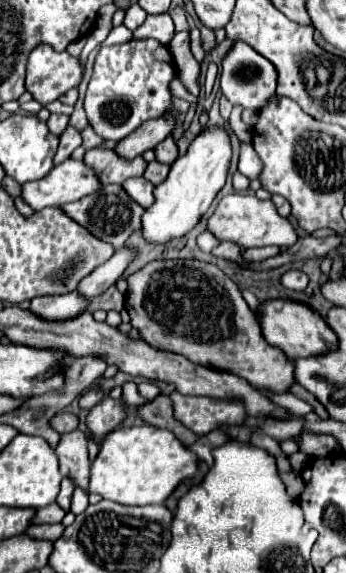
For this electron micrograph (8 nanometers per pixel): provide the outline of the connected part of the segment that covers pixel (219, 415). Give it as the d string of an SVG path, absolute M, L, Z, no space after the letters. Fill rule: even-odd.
M177 391L169 393L173 401L175 419L191 429L195 435L205 435L219 423L243 423L245 409L241 403L215 401L209 397L185 397Z

